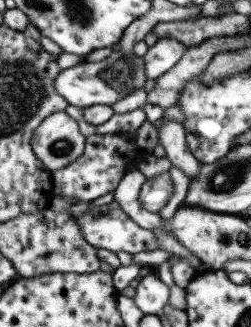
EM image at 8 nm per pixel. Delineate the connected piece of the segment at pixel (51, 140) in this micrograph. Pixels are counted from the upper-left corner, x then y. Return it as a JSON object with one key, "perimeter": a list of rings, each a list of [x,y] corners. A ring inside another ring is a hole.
{"perimeter":[[[65,111],[54,112],[34,128],[30,138],[33,154],[50,171],[62,169],[81,156],[86,138]]]}

